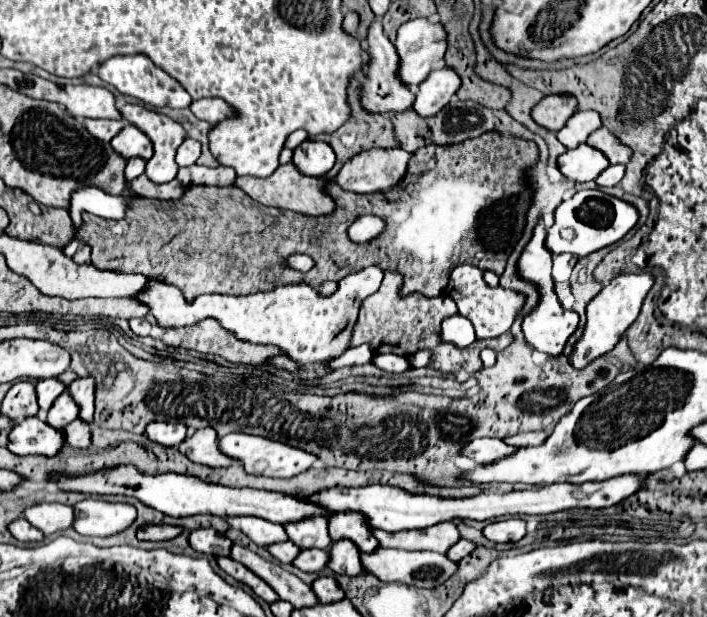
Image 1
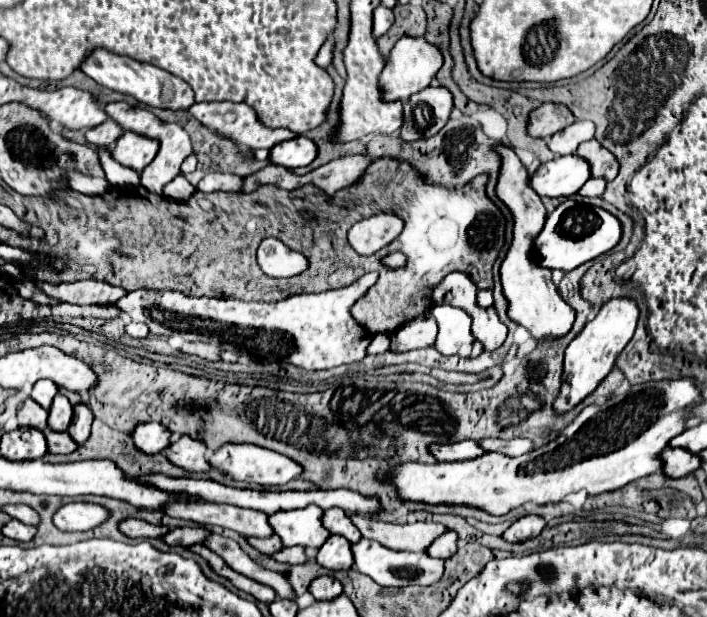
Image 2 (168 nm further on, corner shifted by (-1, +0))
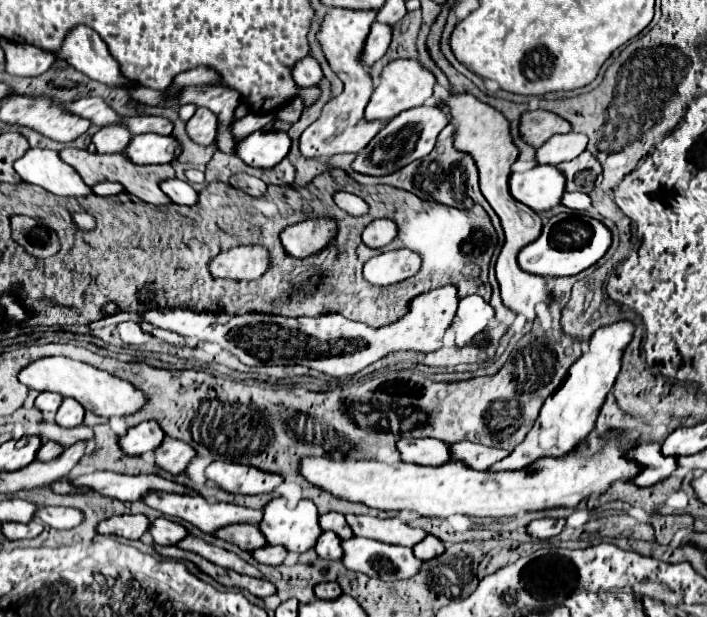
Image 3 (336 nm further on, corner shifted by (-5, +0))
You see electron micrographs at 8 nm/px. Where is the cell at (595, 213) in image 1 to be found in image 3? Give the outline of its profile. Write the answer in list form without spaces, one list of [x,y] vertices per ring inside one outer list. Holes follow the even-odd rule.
[[[562,212],[544,224],[538,240],[520,250],[518,264],[522,270],[538,276],[574,276],[596,264],[608,252],[610,244],[612,234],[600,220],[574,212]]]

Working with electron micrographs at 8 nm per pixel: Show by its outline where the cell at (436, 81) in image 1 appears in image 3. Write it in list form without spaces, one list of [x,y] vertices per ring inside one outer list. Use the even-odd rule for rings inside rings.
[[[418,106],[418,108],[410,108],[408,112],[398,114],[380,130],[380,134],[364,150],[358,152],[358,158],[354,160],[352,170],[362,172],[362,174],[382,176],[418,158],[424,158],[434,150],[436,138],[448,122],[450,122],[450,116],[446,116],[446,108],[442,106]]]

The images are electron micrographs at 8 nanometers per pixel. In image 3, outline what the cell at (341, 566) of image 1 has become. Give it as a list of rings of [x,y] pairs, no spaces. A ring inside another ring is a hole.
[[[322,532],[316,542],[316,554],[324,560],[340,560],[342,558],[342,540],[334,536],[334,532]]]

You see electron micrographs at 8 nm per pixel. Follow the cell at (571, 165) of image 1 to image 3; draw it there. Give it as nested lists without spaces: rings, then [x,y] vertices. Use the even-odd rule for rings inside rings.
[[[540,164],[528,172],[510,176],[510,192],[536,212],[550,210],[560,204],[566,192],[566,176],[552,164]]]

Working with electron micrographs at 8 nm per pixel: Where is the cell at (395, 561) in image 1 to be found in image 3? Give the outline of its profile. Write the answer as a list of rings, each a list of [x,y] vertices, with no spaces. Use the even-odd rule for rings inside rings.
[[[360,536],[344,540],[342,548],[344,548],[342,564],[348,570],[364,572],[384,582],[406,580],[418,574],[424,564],[414,556],[412,548],[392,546],[392,544],[384,544],[384,542],[360,538]]]

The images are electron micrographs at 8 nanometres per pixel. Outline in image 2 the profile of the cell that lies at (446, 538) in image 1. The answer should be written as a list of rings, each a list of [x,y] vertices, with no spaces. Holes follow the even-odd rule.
[[[352,514],[350,520],[360,530],[364,538],[378,540],[390,550],[424,552],[434,538],[438,538],[448,528],[434,522],[414,522],[414,524],[388,524],[380,520],[370,520],[368,516]]]

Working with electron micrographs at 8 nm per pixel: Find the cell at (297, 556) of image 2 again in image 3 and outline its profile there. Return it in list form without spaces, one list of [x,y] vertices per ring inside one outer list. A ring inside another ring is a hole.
[[[264,546],[264,548],[258,548],[252,552],[254,558],[260,562],[260,564],[270,564],[270,566],[278,566],[284,562],[284,558],[288,556],[286,548],[282,546]]]

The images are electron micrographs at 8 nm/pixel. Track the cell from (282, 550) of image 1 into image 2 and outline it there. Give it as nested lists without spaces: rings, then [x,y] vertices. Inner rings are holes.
[[[248,536],[246,538],[248,540],[248,544],[250,546],[254,546],[258,552],[262,552],[262,554],[268,554],[268,556],[272,556],[274,552],[278,552],[280,548],[282,548],[282,544],[280,544],[280,540],[278,540],[278,536],[268,536],[268,538],[254,538],[254,536]]]

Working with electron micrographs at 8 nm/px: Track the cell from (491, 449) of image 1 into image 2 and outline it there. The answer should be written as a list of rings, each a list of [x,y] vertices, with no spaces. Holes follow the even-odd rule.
[[[466,440],[466,442],[454,442],[454,444],[430,444],[430,454],[440,462],[458,462],[458,460],[470,460],[474,456],[482,456],[482,448],[478,448],[478,442]]]

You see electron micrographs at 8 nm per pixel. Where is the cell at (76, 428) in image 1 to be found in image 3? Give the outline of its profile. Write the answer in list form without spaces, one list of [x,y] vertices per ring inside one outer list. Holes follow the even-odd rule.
[[[50,440],[50,442],[46,442],[46,444],[40,448],[40,452],[38,452],[36,458],[38,458],[40,462],[50,462],[50,460],[58,458],[62,452],[64,452],[64,450],[62,450],[62,444],[54,444],[54,442]]]

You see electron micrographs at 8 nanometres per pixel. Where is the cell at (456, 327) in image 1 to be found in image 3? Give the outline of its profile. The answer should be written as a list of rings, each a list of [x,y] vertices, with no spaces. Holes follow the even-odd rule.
[[[466,296],[460,300],[456,310],[456,320],[450,328],[456,334],[454,346],[466,346],[478,332],[482,332],[488,320],[494,316],[494,308],[482,300],[482,296]]]

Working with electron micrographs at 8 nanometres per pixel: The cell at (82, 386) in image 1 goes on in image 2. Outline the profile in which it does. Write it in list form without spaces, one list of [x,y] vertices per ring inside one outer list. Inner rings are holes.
[[[78,404],[74,408],[74,420],[68,428],[70,438],[80,446],[88,440],[90,436],[90,426],[92,426],[92,410],[86,404]]]

